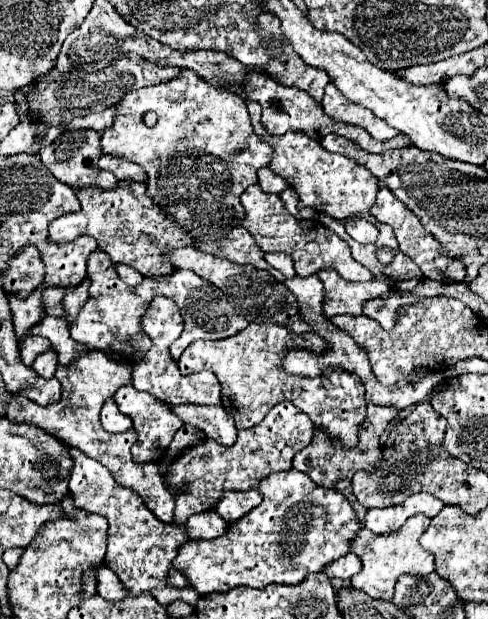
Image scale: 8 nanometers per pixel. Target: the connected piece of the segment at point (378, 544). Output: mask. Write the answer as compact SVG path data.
M413 515L413 517L409 517L403 523L401 529L397 529L393 533L375 535L375 533L371 533L367 529L361 529L359 535L349 545L349 551L355 553L361 559L361 563L363 563L361 571L355 577L351 577L351 589L363 591L371 599L391 601L397 577L401 577L403 573L407 573L407 575L421 575L421 577L431 573L435 569L433 557L427 551L423 551L421 545L419 545L419 537L425 533L427 525L429 525L427 517Z

